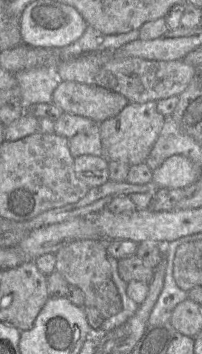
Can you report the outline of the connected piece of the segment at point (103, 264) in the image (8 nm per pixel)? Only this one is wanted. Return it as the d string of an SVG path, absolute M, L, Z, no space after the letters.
M79 240L71 242L55 253L55 271L60 273L69 285L74 285L84 293L83 310L94 331L99 331L102 323L122 310L122 301L112 280L111 265L107 259L106 242L111 240Z

